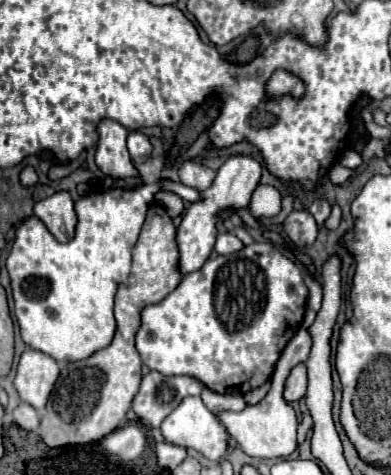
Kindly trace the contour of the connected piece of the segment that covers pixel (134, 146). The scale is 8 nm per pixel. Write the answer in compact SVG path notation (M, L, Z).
M131 131L129 137L127 137L127 149L131 153L133 163L139 165L139 163L143 163L143 161L149 159L149 155L153 151L153 145L151 145L151 141L149 141L149 137L145 133Z

